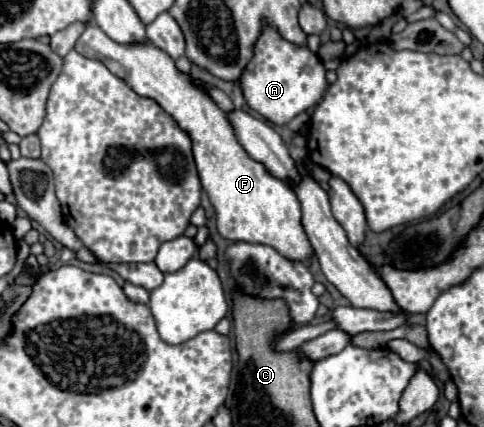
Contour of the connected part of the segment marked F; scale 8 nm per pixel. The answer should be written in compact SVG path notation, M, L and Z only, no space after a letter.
M89 24L79 36L75 50L87 58L101 60L113 74L123 78L137 94L157 100L193 140L193 154L203 190L207 192L215 214L217 230L227 240L257 242L275 248L281 256L293 262L305 262L313 256L309 238L301 226L301 206L295 192L273 178L263 164L251 160L239 146L225 112L199 88L191 84L189 74L181 74L175 62L157 46L121 46L111 42L99 26Z

